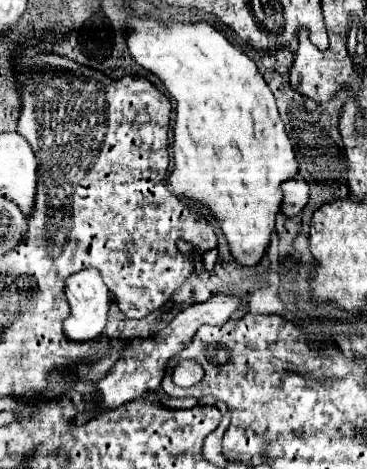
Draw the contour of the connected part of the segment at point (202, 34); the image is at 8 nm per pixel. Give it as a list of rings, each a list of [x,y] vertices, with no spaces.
[[[133,17],[127,19],[127,29],[125,29],[125,45],[129,49],[129,55],[133,57],[133,61],[137,61],[137,65],[141,65],[143,69],[151,71],[155,77],[159,77],[165,85],[165,89],[169,91],[171,99],[175,99],[177,103],[177,119],[175,119],[175,137],[173,137],[173,159],[175,159],[175,167],[171,177],[167,179],[167,183],[171,185],[169,189],[177,195],[177,197],[185,197],[195,205],[201,207],[209,207],[211,215],[221,221],[221,229],[227,237],[229,243],[229,251],[231,255],[241,263],[241,265],[255,265],[259,263],[259,259],[263,257],[263,253],[267,251],[269,243],[271,243],[271,235],[273,235],[273,227],[275,227],[275,217],[281,209],[281,201],[283,201],[283,191],[281,191],[281,183],[287,181],[289,177],[293,177],[297,173],[297,161],[295,161],[295,151],[293,151],[293,143],[285,133],[283,121],[277,113],[277,105],[275,105],[275,97],[271,93],[271,89],[267,87],[263,75],[257,71],[253,59],[249,59],[243,51],[239,51],[237,47],[233,47],[213,25],[209,25],[207,21],[161,21],[155,17]]]

